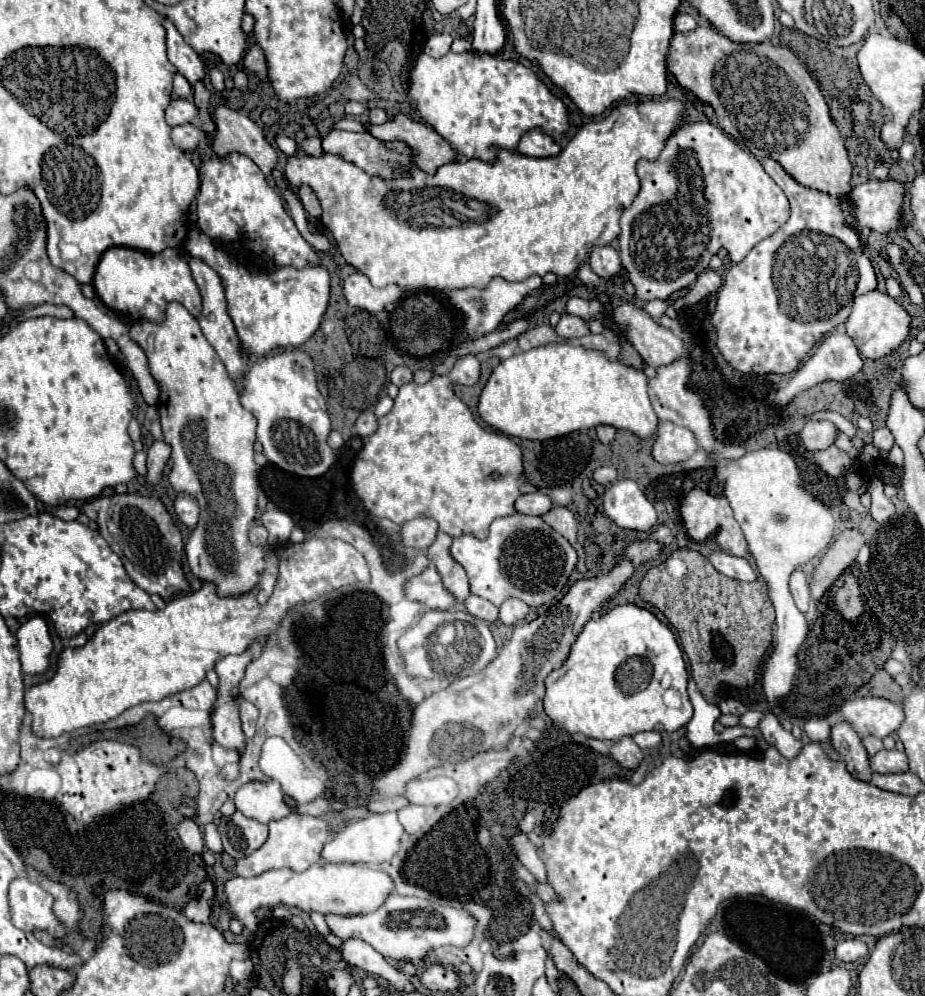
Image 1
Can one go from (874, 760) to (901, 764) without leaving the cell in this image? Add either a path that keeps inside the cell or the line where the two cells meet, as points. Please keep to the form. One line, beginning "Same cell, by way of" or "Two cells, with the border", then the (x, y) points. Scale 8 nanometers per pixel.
Same cell, by way of (888, 763)

